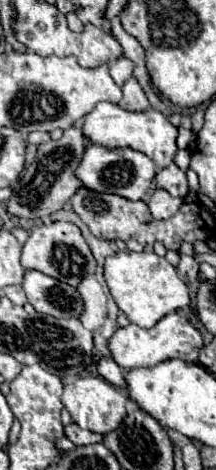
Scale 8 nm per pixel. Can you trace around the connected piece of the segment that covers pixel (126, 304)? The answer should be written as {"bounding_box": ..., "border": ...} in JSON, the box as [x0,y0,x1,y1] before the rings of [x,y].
{"bounding_box":[105,251,189,327],"border":[[[119,251],[105,261],[105,281],[115,299],[117,307],[127,315],[127,319],[139,327],[153,327],[167,313],[183,309],[189,305],[189,289],[185,281],[179,277],[177,269],[155,253],[133,253]]]}

